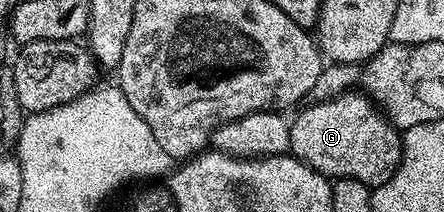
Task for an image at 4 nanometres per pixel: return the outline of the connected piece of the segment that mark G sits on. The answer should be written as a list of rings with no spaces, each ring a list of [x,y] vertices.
[[[350,91],[334,101],[308,104],[301,111],[289,123],[289,153],[302,163],[330,179],[359,179],[359,183],[370,187],[387,183],[395,175],[401,162],[402,134],[364,92]]]

